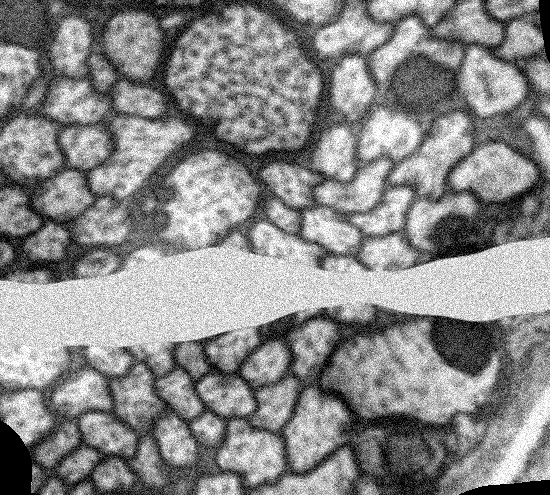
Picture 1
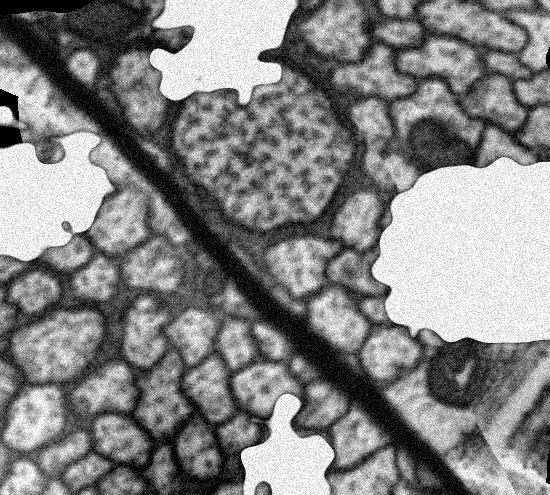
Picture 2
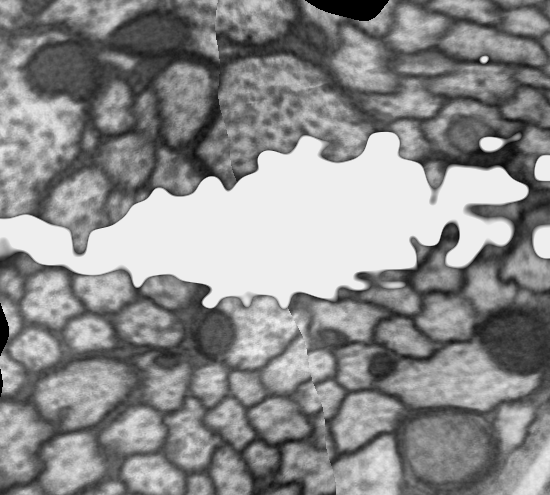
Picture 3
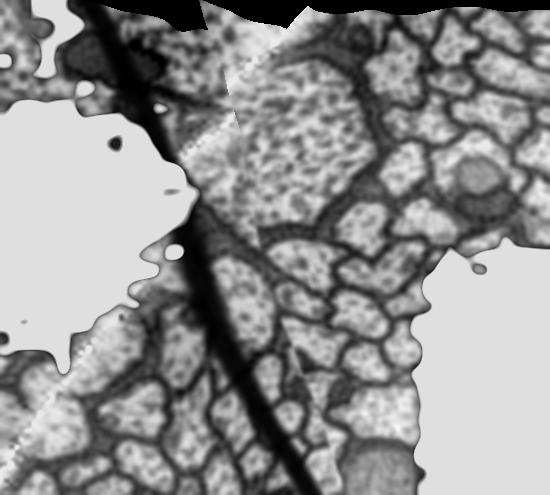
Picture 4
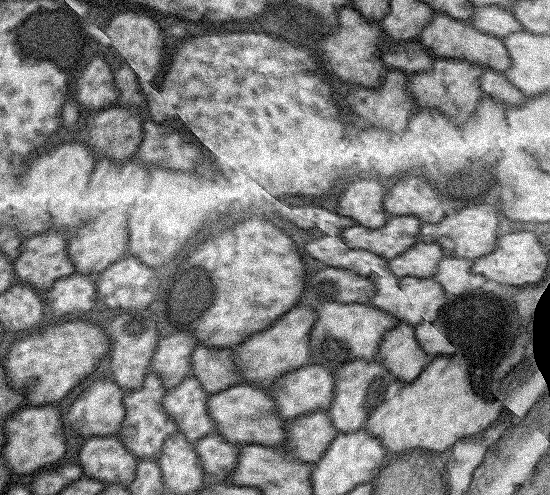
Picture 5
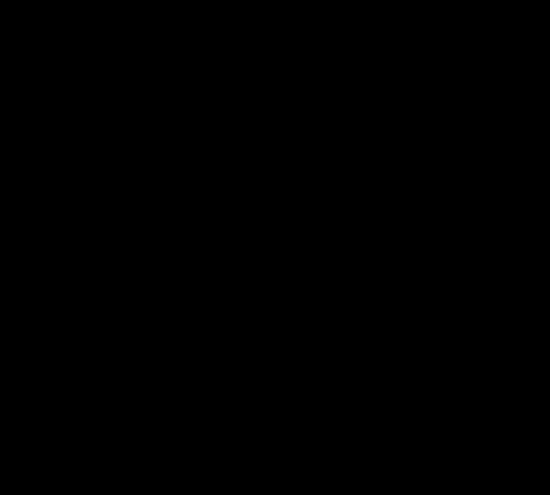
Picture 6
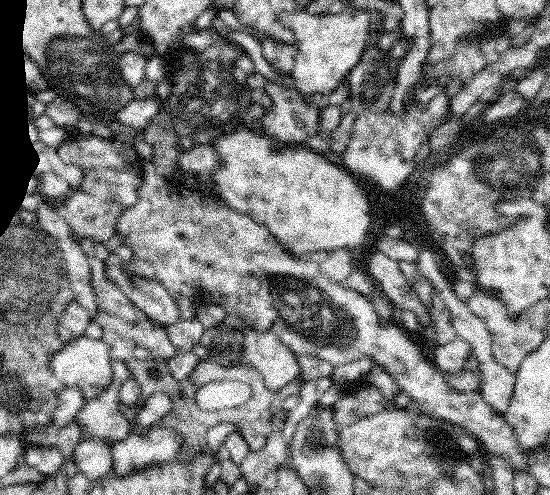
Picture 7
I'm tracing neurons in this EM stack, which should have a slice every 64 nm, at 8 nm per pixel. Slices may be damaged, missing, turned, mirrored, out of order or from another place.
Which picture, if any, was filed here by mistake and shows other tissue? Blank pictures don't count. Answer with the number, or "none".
7

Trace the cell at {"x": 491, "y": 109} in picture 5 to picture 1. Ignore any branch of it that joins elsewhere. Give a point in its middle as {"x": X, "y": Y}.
{"x": 467, "y": 21}

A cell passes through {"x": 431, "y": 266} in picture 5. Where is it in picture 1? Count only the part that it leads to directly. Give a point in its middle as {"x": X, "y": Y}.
{"x": 385, "y": 220}

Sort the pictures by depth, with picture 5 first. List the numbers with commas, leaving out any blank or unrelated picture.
5, 3, 4, 2, 1

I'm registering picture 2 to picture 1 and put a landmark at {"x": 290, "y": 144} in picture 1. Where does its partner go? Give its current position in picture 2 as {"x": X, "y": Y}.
{"x": 308, "y": 212}

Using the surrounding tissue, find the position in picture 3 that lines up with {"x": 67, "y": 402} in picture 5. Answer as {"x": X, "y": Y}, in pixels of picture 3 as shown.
{"x": 104, "y": 424}

